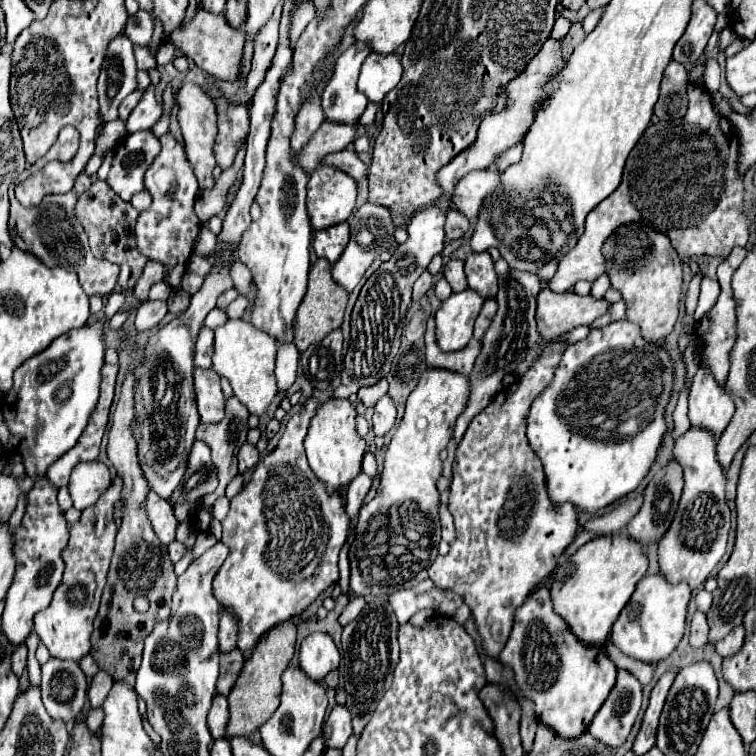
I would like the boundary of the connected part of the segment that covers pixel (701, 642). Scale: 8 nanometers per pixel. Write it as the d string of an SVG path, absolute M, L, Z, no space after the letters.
M694 612L692 616L692 624L690 624L690 646L694 650L702 648L708 644L708 624L706 624L706 616L702 612Z

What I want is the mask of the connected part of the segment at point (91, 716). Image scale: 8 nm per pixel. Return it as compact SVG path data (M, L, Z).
M96 708L96 710L90 710L88 716L86 716L86 726L92 734L98 734L100 732L100 724L102 724L102 708Z

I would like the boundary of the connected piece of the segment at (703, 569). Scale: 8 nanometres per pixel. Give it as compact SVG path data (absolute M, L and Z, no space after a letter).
M690 428L682 438L678 438L670 460L678 462L684 470L684 492L670 530L658 542L658 564L660 574L668 582L686 582L694 590L704 584L726 552L730 530L730 508L724 498L726 474L716 460L714 436L702 428Z

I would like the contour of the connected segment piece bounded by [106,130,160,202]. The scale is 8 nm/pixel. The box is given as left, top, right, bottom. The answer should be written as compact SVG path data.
M134 132L114 150L114 160L106 182L122 198L130 200L144 190L144 172L160 152L160 140L152 132Z

